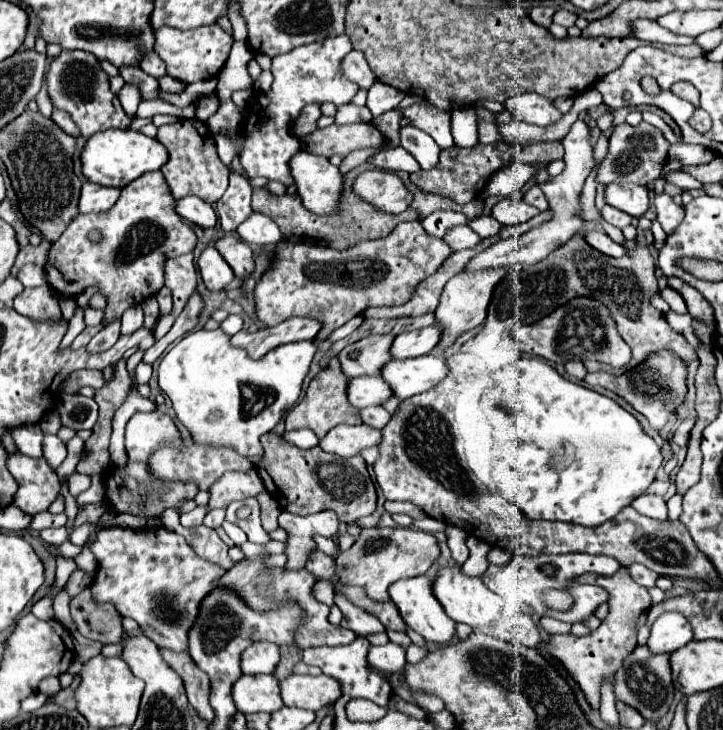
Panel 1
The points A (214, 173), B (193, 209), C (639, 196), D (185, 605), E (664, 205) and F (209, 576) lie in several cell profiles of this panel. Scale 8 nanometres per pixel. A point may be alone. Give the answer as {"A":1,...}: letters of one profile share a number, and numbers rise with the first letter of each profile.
{"A":1,"B":2,"C":3,"D":4,"E":5,"F":4}

